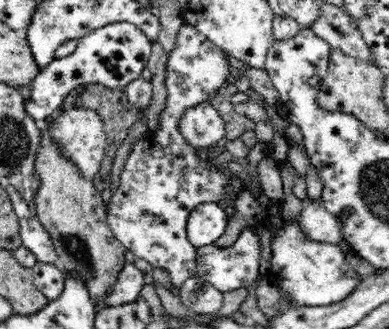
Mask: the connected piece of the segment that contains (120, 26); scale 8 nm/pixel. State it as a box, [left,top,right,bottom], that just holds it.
[25,22,153,123]

